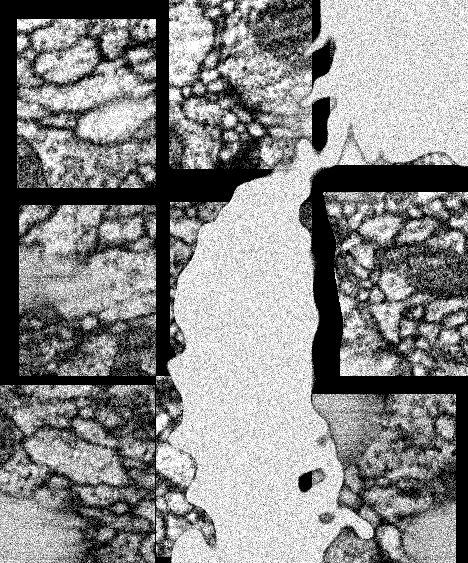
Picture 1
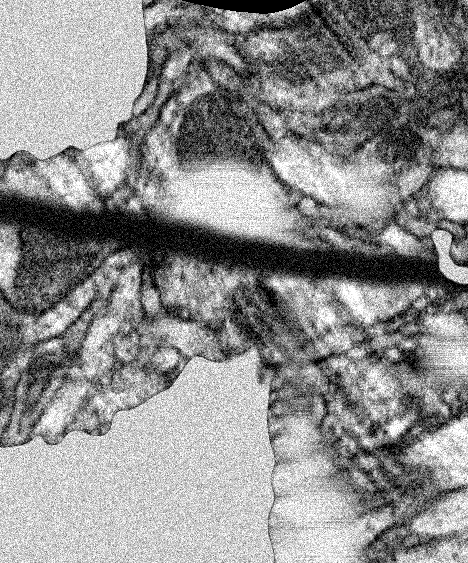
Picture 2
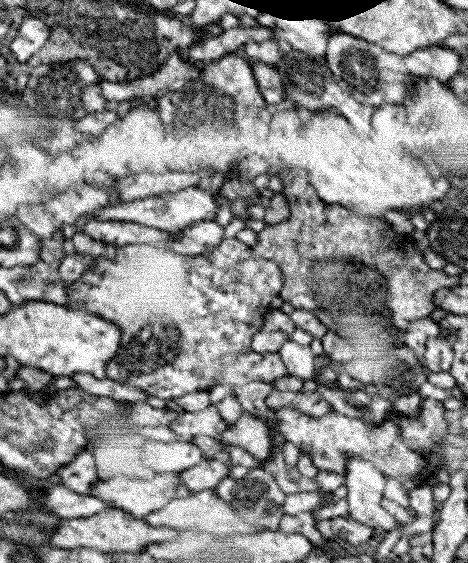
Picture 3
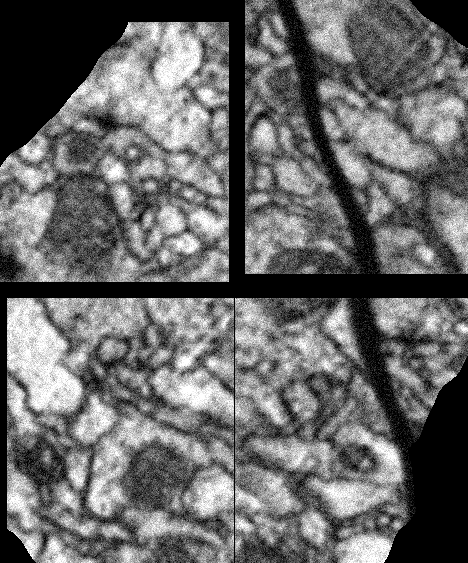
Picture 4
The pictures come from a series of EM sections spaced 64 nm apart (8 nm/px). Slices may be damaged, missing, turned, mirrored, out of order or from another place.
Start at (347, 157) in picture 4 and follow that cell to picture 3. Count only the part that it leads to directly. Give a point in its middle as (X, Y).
(137, 499)

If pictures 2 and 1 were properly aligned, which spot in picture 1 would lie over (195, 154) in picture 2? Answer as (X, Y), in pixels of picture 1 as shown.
(272, 38)

